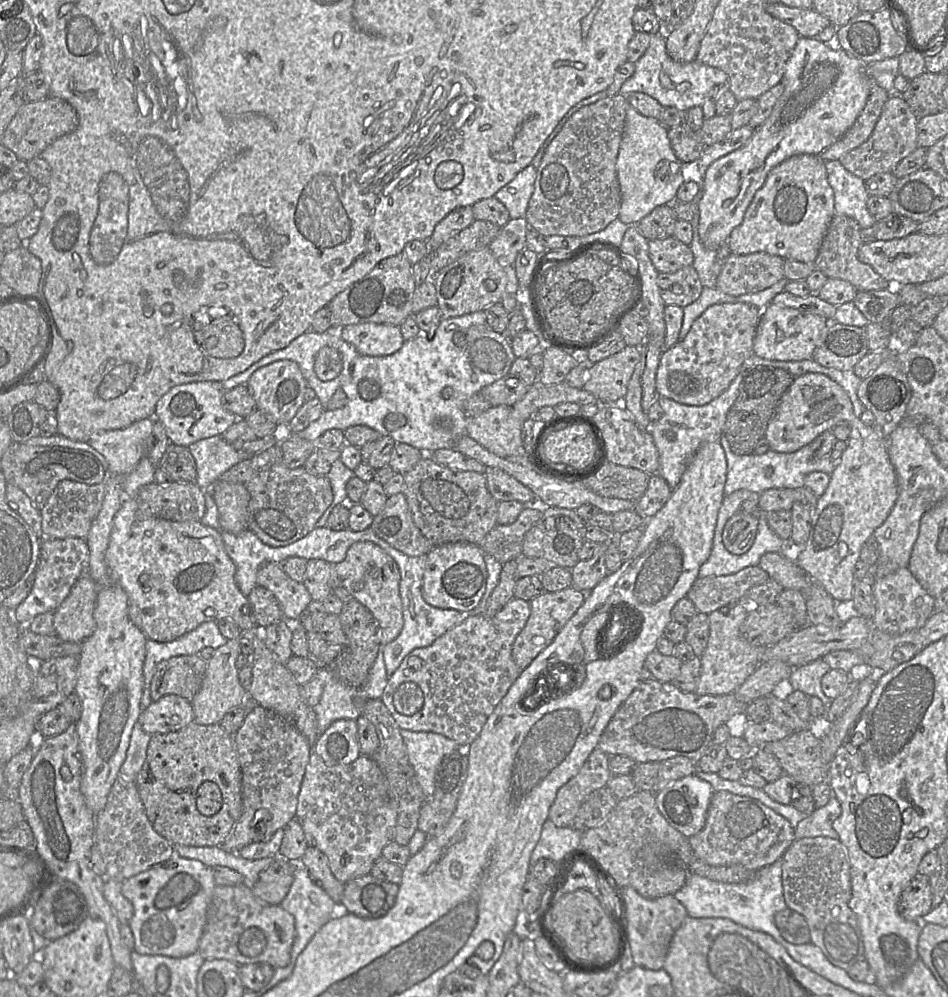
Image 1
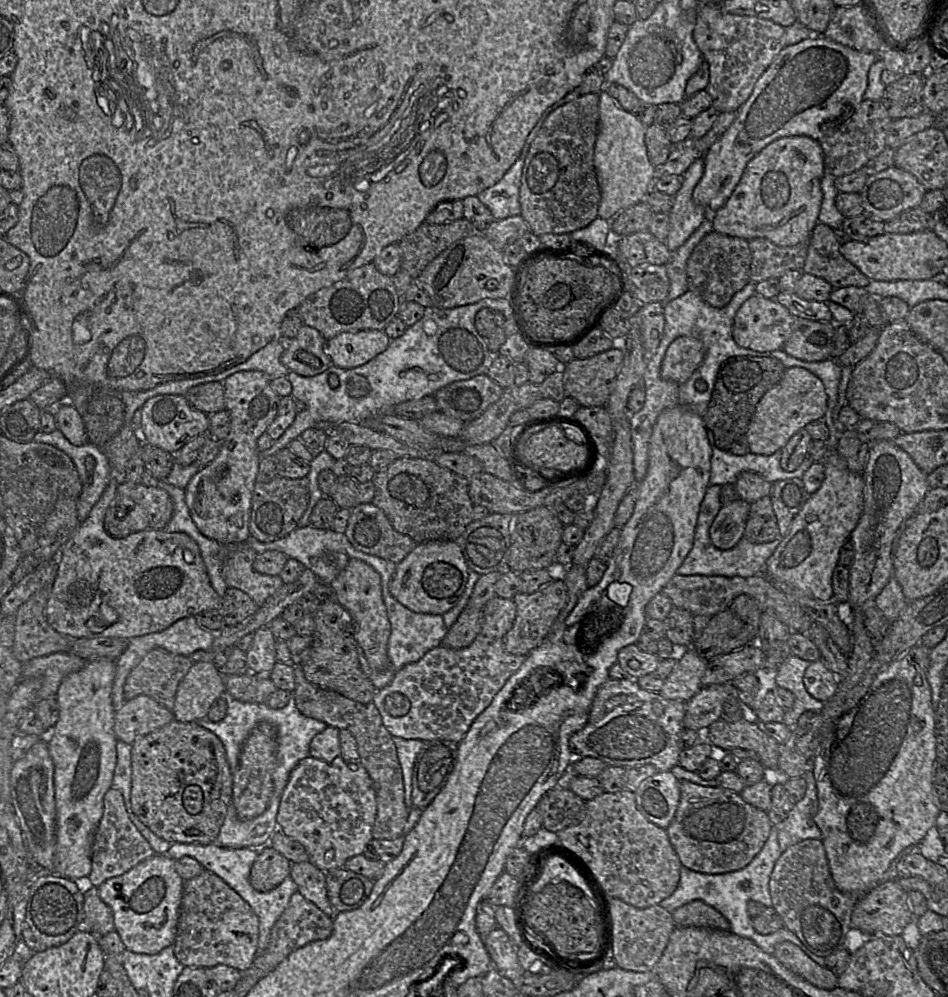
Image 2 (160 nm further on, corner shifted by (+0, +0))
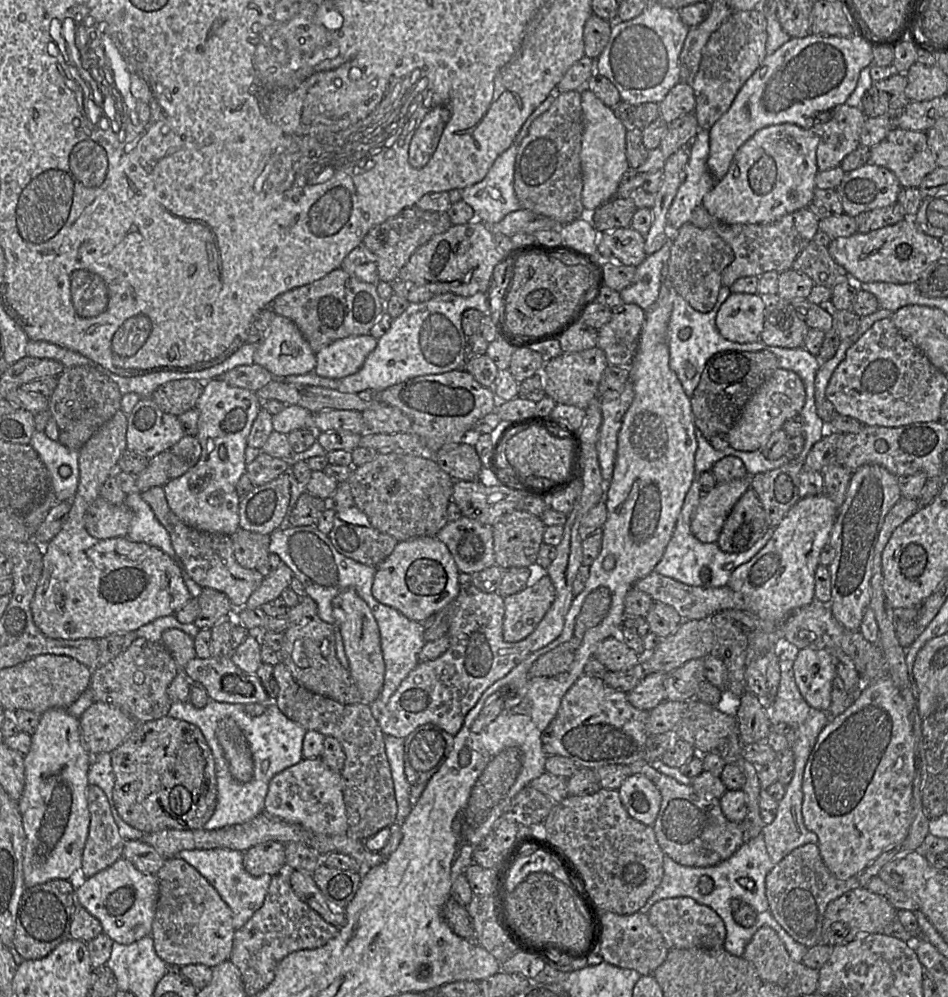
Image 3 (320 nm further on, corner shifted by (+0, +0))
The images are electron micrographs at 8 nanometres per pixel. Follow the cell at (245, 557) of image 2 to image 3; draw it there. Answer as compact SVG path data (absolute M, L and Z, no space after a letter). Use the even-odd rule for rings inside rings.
M153 486L141 491L141 497L167 530L175 557L184 575L201 587L213 588L225 593L235 609L244 607L251 594L261 585L264 576L256 569L244 568L238 564L230 536L200 531L185 524L169 507L163 486Z

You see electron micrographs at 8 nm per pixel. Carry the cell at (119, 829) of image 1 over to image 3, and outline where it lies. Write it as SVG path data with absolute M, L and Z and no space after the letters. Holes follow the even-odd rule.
M96 785L86 790L90 824L81 872L90 878L122 858L125 840L120 836L106 794Z

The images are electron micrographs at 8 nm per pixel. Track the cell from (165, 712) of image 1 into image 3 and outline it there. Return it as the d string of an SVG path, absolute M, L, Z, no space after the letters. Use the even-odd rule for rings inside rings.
M106 702L92 703L80 716L81 741L91 754L110 753L137 727L138 722Z

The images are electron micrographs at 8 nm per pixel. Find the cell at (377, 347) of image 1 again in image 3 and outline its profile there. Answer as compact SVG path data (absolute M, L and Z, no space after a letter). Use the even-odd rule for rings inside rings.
M370 334L349 336L337 339L316 352L314 372L325 378L340 379L356 373L363 365L367 356L376 348L377 339Z

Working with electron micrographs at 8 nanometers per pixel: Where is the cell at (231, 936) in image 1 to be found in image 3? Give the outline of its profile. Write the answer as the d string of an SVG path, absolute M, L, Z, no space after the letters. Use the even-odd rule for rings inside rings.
M180 858L167 859L155 876L159 893L151 937L157 955L175 969L191 964L214 967L229 960L236 931L232 911L208 880Z

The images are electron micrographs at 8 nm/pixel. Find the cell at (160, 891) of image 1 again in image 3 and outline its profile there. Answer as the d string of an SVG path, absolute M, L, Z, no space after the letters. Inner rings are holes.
M125 858L118 859L108 868L87 878L75 889L79 904L100 921L103 933L124 945L151 936L158 893L156 876L138 870Z

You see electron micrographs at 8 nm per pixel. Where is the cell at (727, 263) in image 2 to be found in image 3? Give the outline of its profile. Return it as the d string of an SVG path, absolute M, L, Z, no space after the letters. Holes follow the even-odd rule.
M686 223L675 233L668 260L668 278L675 292L693 309L707 313L717 302L722 287L722 272L734 259L735 255L731 247L713 230Z

